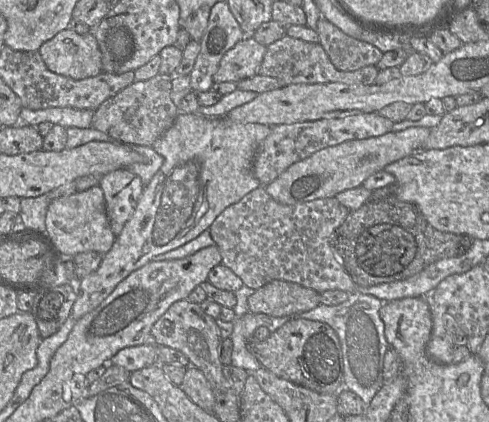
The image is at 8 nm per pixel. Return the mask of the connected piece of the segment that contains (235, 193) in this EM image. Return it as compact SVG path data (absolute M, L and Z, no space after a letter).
M180 113L173 124L152 144L164 162L150 182L144 186L132 216L116 236L111 249L103 255L97 270L77 281L77 298L72 317L80 319L95 309L131 272L142 267L159 254L176 249L209 229L214 220L230 205L260 186L252 172L254 156L272 127L259 123L232 122L223 117Z

